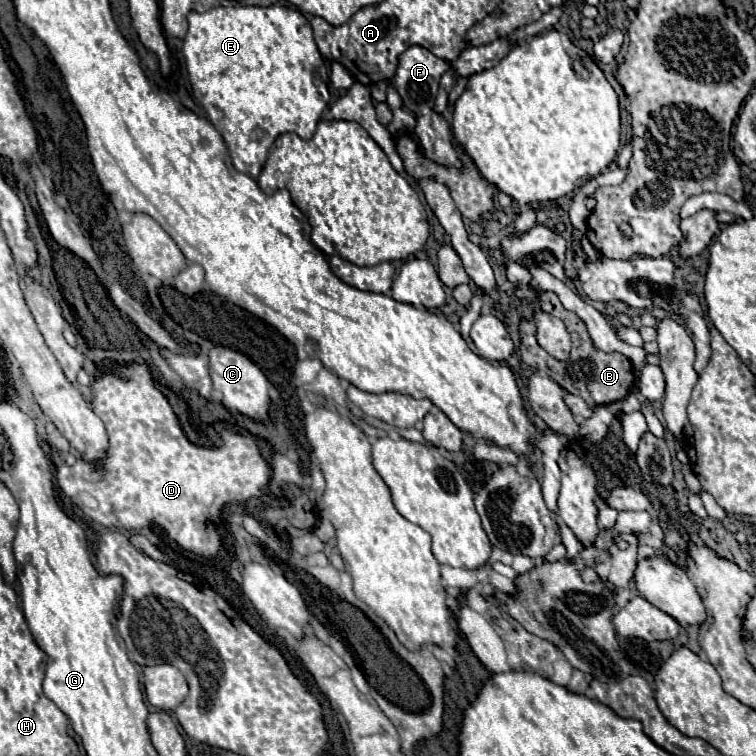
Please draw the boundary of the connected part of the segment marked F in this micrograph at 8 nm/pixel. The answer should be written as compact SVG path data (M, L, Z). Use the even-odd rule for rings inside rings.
M410 46L404 56L400 56L398 62L398 70L394 76L394 86L398 90L398 94L402 96L404 106L416 116L416 136L420 140L420 146L424 148L424 154L430 160L436 160L440 164L448 164L448 166L460 166L460 160L456 156L456 150L452 148L452 132L450 132L450 124L444 120L442 114L438 114L434 110L434 102L436 102L436 94L438 94L438 84L442 74L446 72L446 62L438 56L434 56L432 52L428 52L422 46Z

